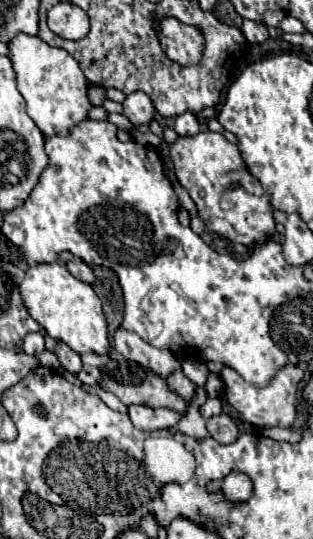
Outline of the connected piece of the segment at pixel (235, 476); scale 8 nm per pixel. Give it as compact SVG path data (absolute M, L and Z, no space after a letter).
M232 470L220 480L208 482L208 492L222 492L228 502L246 502L252 496L252 480L238 470Z

